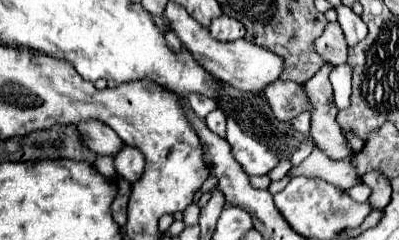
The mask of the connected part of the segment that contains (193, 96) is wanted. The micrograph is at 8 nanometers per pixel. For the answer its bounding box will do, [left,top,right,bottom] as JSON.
[188,93,216,117]

